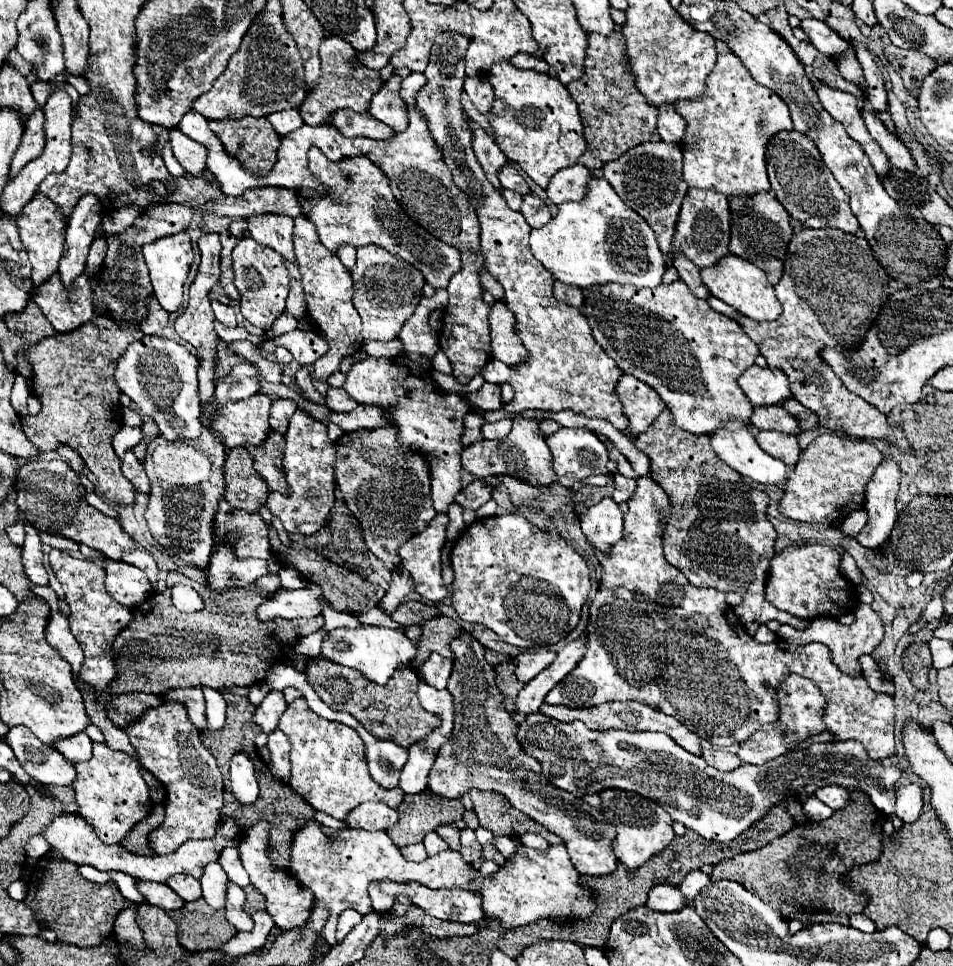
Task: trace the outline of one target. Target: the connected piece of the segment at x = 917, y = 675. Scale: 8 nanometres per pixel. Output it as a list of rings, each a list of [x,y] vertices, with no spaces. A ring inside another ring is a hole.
[[[926,642],[910,644],[902,654],[902,666],[904,666],[904,672],[908,674],[910,682],[918,690],[928,688],[928,670],[932,666],[932,654],[930,654],[930,648]]]

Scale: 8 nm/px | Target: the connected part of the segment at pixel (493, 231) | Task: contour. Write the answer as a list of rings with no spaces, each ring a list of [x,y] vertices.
[[[444,32],[432,44],[432,56],[424,72],[426,84],[418,94],[418,106],[428,122],[428,130],[436,140],[448,170],[454,176],[454,184],[466,194],[474,206],[482,226],[482,256],[484,268],[506,290],[504,304],[516,318],[516,336],[528,350],[528,360],[520,366],[508,366],[500,360],[490,360],[484,368],[484,380],[494,384],[508,382],[516,396],[504,410],[522,412],[528,408],[538,410],[572,410],[588,418],[604,418],[618,430],[628,432],[628,420],[614,394],[614,386],[622,376],[616,362],[594,342],[588,320],[580,310],[560,302],[552,294],[552,274],[532,256],[528,246],[530,226],[520,212],[508,208],[502,194],[488,182],[474,150],[472,150],[472,120],[466,114],[460,94],[464,74],[464,54],[468,40],[458,32]]]

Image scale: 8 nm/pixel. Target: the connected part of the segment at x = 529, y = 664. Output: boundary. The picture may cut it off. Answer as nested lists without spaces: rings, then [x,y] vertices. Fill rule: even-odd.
[[[550,650],[518,654],[516,656],[516,678],[520,682],[530,682],[538,672],[550,666],[554,658],[556,658],[556,652],[550,652]]]

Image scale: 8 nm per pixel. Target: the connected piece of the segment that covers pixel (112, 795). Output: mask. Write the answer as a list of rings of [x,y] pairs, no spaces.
[[[94,744],[92,758],[76,764],[76,782],[72,782],[72,790],[80,808],[78,814],[96,830],[104,844],[122,844],[132,826],[146,818],[154,808],[140,764],[134,758],[128,758],[128,754],[112,750],[106,744]]]

